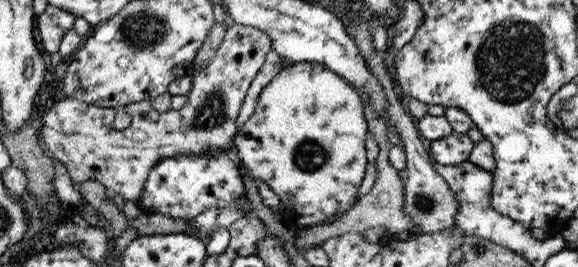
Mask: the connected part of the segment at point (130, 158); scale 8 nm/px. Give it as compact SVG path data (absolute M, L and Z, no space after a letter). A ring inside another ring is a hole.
M234 23L225 30L216 53L208 59L208 63L200 69L192 68L188 76L192 78L192 83L190 83L190 91L185 95L186 102L182 108L157 113L152 110L150 101L134 102L124 106L124 112L130 116L130 124L122 130L115 130L112 127L114 108L100 108L73 99L60 100L42 117L42 126L39 130L42 148L52 158L62 162L72 183L79 184L94 179L104 185L109 193L120 193L124 200L136 201L140 198L144 180L148 178L148 172L156 164L156 160L164 160L168 156L178 156L178 154L216 156L217 153L225 153L230 148L238 129L235 120L244 96L270 49L269 37L264 32L252 26Z

